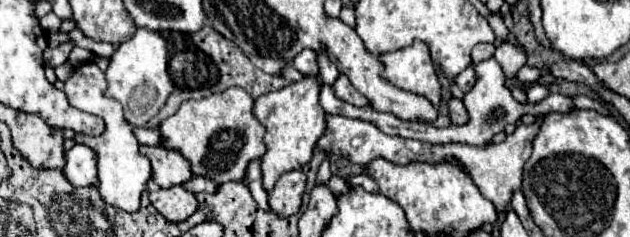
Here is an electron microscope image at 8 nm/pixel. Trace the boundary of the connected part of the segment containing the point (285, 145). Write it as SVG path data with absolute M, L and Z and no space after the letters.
M303 77L299 83L291 83L279 91L265 93L255 99L253 105L255 119L267 129L263 141L267 145L265 155L261 157L263 189L271 191L275 181L293 169L301 169L313 157L315 141L325 131L325 111L319 105L319 79Z

